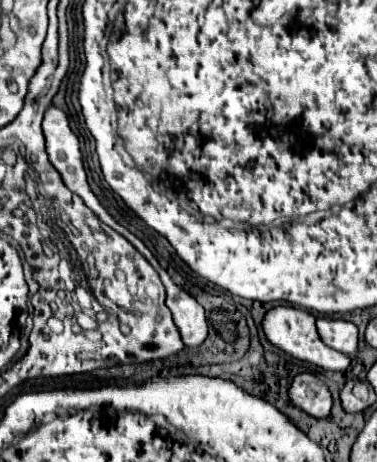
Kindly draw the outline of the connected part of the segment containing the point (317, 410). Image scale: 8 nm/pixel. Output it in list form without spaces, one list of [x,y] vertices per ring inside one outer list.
[[[298,374],[290,386],[292,404],[316,418],[328,418],[332,410],[332,394],[328,386],[314,374]]]

